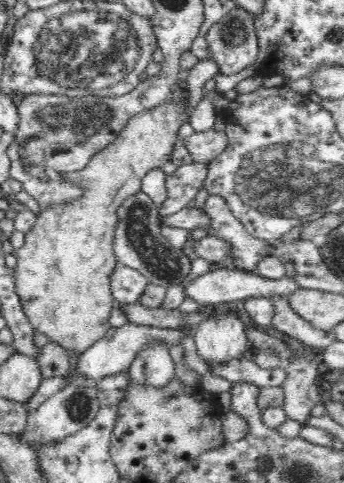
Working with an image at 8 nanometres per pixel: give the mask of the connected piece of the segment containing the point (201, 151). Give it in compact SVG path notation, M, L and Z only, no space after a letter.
M214 129L208 132L196 132L186 137L185 146L194 163L206 165L213 163L220 154L225 152L228 137L225 131Z

